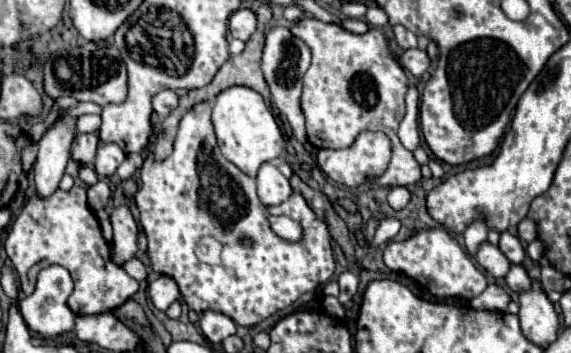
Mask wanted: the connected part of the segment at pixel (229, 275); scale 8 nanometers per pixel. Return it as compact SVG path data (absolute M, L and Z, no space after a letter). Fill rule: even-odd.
M208 101L196 103L180 121L178 135L174 141L174 151L164 161L158 161L152 151L148 151L148 157L144 165L138 169L140 185L136 193L136 205L140 209L140 223L148 237L148 257L152 263L152 269L158 275L168 275L176 279L182 299L186 305L202 313L206 309L220 311L228 315L236 325L252 327L260 321L288 309L300 295L314 291L318 285L328 283L334 273L334 257L330 247L330 235L324 221L318 221L314 211L308 207L304 197L300 193L292 193L290 199L276 207L264 207L256 195L256 181L248 177L244 171L240 171L234 163L230 163L216 143L214 127L210 121L212 107ZM266 215L286 215L292 221L302 225L302 239L300 241L286 241L278 237ZM210 235L216 241L222 243L222 255L218 265L204 265L196 259L194 247L200 237ZM242 237L252 239L252 247L244 247L240 243Z

